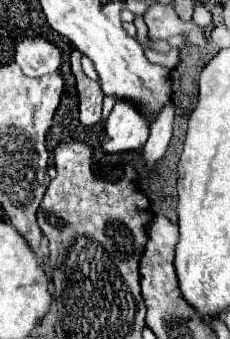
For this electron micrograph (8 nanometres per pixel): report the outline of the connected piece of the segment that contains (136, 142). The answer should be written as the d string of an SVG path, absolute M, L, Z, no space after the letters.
M117 100L107 122L105 122L105 140L103 148L107 152L123 152L123 150L139 150L145 146L149 136L151 118L143 118L131 102Z

